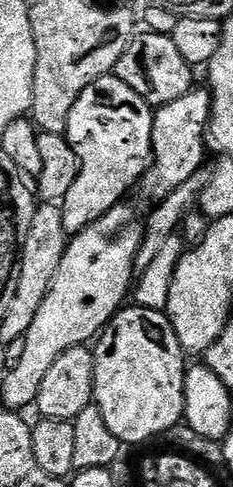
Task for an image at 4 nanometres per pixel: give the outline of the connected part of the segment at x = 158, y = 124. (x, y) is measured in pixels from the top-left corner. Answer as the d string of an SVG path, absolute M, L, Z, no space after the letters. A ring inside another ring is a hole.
M193 88L178 100L172 100L165 106L159 107L152 116L152 157L151 166L145 172L138 183L141 190L152 204L159 204L168 198L176 190L187 187L187 182L196 174L196 169L204 162L204 142L206 146L206 135L208 132L208 118L214 112L212 96L207 89Z

